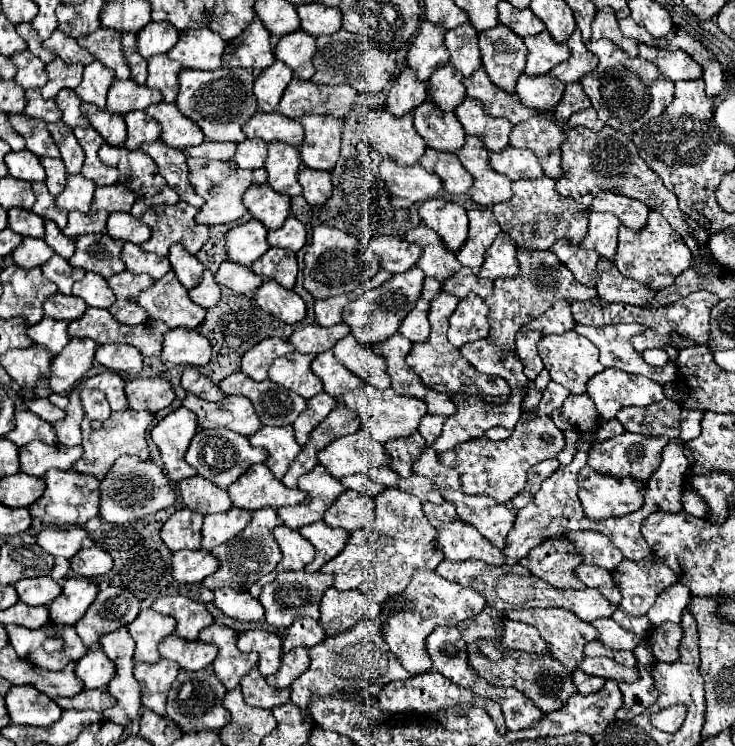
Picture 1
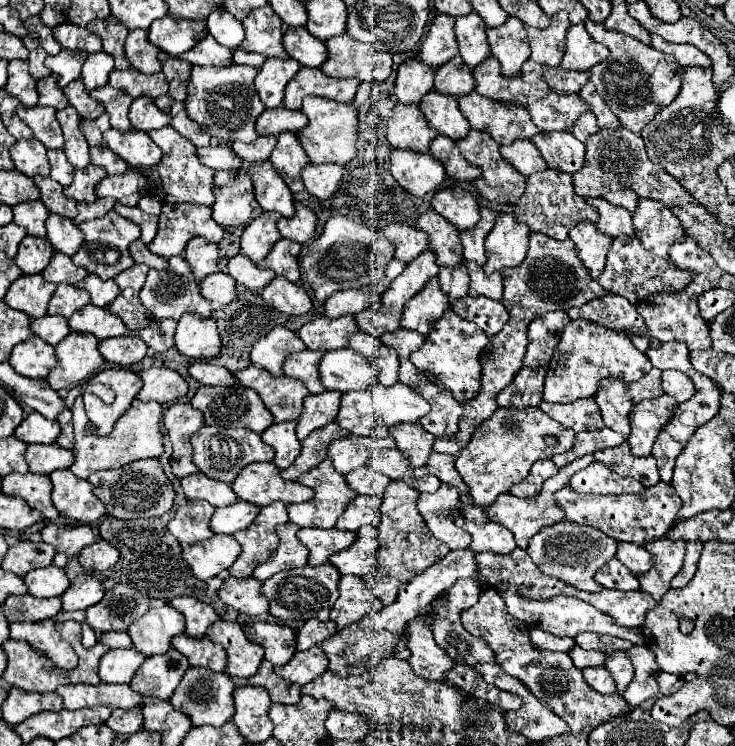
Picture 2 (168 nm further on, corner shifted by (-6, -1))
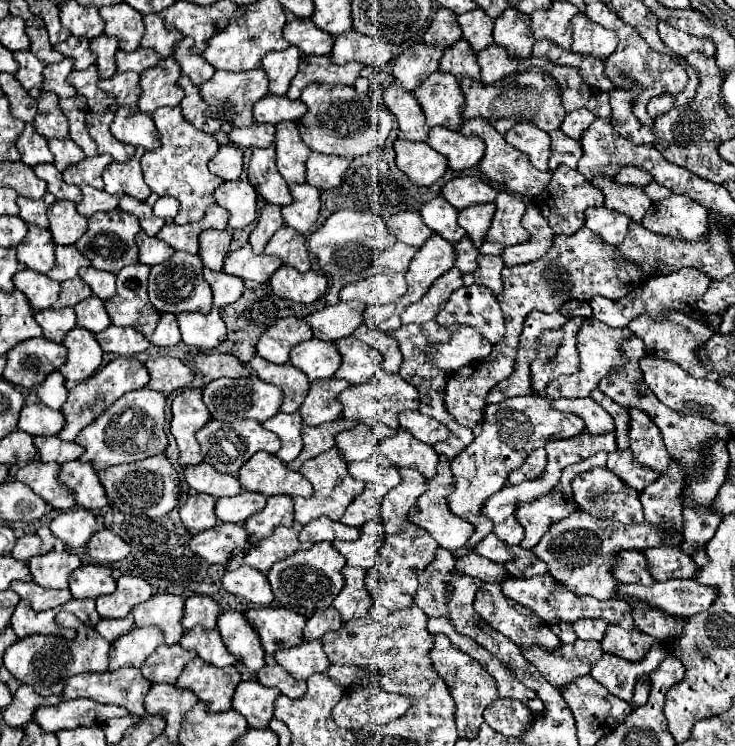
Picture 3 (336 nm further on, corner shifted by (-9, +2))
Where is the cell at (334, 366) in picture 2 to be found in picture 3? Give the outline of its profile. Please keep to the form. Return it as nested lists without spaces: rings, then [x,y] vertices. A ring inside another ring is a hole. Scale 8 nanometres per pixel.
[[[353,335],[339,339],[335,345],[343,357],[341,367],[335,371],[337,379],[345,379],[351,385],[367,383],[371,375],[375,375],[381,367],[381,353],[373,347],[367,347]]]

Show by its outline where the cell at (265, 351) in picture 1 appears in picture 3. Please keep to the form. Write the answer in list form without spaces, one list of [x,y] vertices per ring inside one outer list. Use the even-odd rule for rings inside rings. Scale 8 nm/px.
[[[297,317],[279,319],[259,339],[257,355],[271,363],[287,363],[291,347],[301,341],[307,341],[311,337],[313,337],[313,333],[305,319],[297,319]]]

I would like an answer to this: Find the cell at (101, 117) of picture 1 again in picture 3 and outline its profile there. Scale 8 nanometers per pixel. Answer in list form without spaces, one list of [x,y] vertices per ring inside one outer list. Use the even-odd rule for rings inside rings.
[[[115,73],[111,79],[99,81],[99,89],[113,93],[117,97],[117,103],[127,105],[131,109],[131,113],[139,111],[137,103],[139,103],[141,85],[139,85],[137,73]]]

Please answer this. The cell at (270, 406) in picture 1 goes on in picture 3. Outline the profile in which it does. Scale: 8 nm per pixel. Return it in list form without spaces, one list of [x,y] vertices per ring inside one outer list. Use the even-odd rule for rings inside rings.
[[[253,357],[249,361],[249,367],[253,369],[253,373],[259,379],[277,385],[283,391],[283,395],[285,395],[283,397],[283,411],[293,413],[299,409],[299,405],[303,403],[303,399],[309,391],[309,379],[303,371],[299,371],[291,363],[285,363],[285,365],[269,363],[263,357]]]

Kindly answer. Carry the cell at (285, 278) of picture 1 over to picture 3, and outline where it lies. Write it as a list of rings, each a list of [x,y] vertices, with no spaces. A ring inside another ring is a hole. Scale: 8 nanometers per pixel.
[[[281,227],[271,241],[267,243],[265,255],[279,257],[285,265],[291,265],[299,271],[309,271],[309,253],[305,247],[305,237],[291,227]]]

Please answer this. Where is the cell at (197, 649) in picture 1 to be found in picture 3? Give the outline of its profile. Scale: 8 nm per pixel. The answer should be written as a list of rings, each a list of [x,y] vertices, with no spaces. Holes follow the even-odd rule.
[[[191,629],[191,631],[185,631],[185,635],[181,637],[179,645],[183,649],[195,649],[197,655],[211,663],[211,665],[217,665],[217,667],[227,667],[227,665],[235,665],[237,659],[233,653],[227,651],[225,643],[221,641],[221,635],[219,635],[219,629],[211,629],[211,631],[205,631],[205,629]]]

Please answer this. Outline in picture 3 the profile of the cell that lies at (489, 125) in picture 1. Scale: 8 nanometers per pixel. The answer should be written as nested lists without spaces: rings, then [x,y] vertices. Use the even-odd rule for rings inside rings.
[[[531,67],[527,71],[509,75],[493,85],[483,85],[479,81],[473,81],[471,77],[463,77],[459,81],[459,87],[465,95],[465,107],[463,107],[463,119],[475,119],[483,117],[487,119],[499,133],[507,133],[513,125],[519,121],[529,121],[535,123],[539,129],[551,133],[559,129],[563,117],[565,117],[565,107],[561,103],[561,87],[557,81],[551,77],[551,73],[545,73],[539,67]]]

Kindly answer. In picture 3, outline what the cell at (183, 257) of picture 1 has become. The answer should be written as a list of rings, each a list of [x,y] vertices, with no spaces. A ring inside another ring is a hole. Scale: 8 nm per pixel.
[[[205,229],[199,237],[199,257],[203,261],[205,267],[213,269],[213,271],[221,271],[223,267],[223,259],[229,251],[229,243],[231,243],[231,233],[225,231],[217,231],[217,229]]]

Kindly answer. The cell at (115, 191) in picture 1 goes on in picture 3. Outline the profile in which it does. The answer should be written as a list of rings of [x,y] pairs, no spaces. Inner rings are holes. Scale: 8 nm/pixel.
[[[137,147],[135,155],[125,161],[113,161],[105,173],[103,173],[103,181],[105,181],[105,191],[107,193],[123,193],[129,197],[135,197],[139,201],[145,201],[151,195],[151,189],[147,187],[147,183],[143,181],[143,173],[141,173],[141,165],[139,159],[143,157],[145,149]]]

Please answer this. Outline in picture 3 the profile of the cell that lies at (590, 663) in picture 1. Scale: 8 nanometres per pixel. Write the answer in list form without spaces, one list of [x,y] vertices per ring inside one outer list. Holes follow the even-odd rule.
[[[577,639],[575,643],[561,643],[555,651],[531,645],[521,647],[521,653],[553,687],[565,687],[577,677],[589,675],[595,661],[603,655],[603,649],[599,641]]]

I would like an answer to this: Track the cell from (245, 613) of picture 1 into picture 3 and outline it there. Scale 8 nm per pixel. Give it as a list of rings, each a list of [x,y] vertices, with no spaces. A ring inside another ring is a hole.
[[[241,565],[233,571],[227,571],[223,575],[223,587],[229,593],[243,597],[259,607],[267,607],[273,601],[273,591],[267,575],[257,569],[251,569],[249,565]]]

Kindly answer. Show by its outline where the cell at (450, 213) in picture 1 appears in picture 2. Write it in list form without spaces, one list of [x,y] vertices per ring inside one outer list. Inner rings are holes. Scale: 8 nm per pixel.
[[[460,186],[438,190],[432,198],[432,210],[444,216],[450,224],[454,224],[458,232],[472,230],[480,220],[476,198]]]

